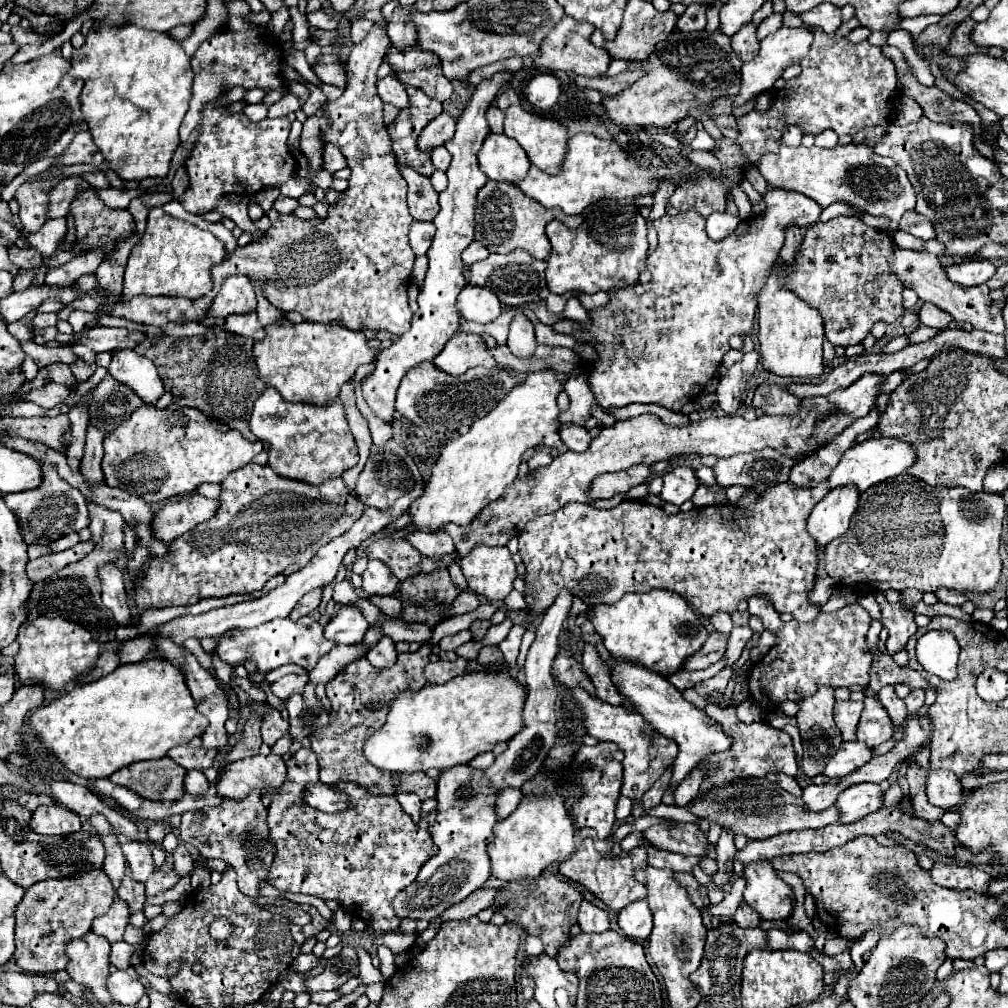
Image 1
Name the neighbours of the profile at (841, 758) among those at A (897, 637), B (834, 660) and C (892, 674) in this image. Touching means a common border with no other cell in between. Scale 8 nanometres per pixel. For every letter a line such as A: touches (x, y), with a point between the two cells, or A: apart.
A: apart
B: apart
C: apart

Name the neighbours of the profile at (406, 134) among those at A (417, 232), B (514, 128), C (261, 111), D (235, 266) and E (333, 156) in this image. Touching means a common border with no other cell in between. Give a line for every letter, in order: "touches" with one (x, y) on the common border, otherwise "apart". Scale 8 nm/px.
A: apart
B: apart
C: apart
D: touches (391, 145)
E: apart

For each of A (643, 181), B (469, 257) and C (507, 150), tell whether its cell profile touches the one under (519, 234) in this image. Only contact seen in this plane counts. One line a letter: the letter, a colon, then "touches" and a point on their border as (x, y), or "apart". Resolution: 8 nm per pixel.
A: touches (528, 196)
B: touches (482, 245)
C: touches (500, 180)

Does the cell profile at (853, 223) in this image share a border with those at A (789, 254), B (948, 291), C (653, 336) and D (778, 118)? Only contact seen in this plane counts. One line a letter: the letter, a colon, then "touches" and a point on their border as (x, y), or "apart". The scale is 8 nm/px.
A: touches (800, 247)
B: touches (893, 270)
C: touches (810, 226)
D: apart

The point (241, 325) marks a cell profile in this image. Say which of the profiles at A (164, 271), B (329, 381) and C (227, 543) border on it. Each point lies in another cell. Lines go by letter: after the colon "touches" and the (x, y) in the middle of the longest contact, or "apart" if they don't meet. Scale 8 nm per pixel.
A: apart
B: touches (264, 335)
C: apart

